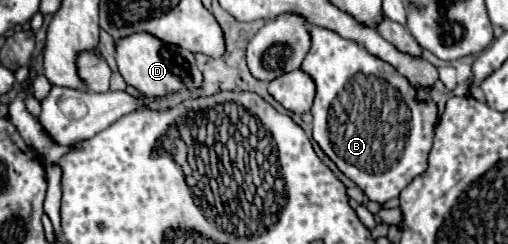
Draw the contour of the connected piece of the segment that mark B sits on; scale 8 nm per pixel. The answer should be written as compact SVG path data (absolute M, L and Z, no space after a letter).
M312 27L310 33L312 47L302 63L302 71L316 81L316 99L312 105L314 141L336 163L336 167L362 189L370 201L384 203L392 197L398 197L414 177L428 169L428 153L434 139L434 125L438 121L436 103L432 99L418 101L416 91L396 73L392 65L370 55L358 43L342 39L338 33L322 27Z

